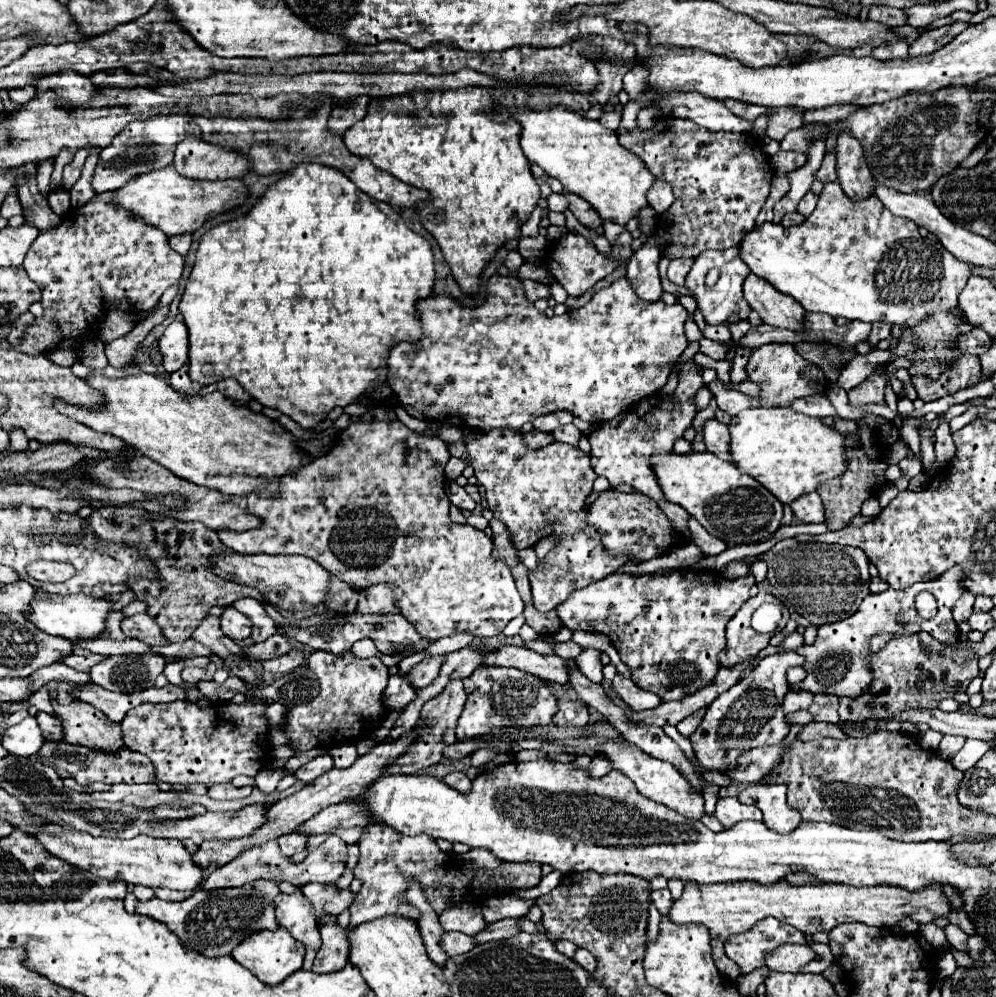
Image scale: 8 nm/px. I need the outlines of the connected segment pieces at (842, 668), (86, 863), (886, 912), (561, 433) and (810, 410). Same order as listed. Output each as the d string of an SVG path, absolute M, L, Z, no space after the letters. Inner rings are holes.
M959 565L947 569L947 573L931 579L931 581L921 581L915 583L909 589L887 589L885 593L873 595L869 593L861 607L847 619L837 621L837 623L827 623L819 627L817 641L813 645L801 645L797 651L807 659L805 661L805 671L807 677L799 685L791 685L791 689L805 689L811 693L833 693L837 697L857 697L863 691L867 691L871 683L871 673L869 673L869 661L875 651L879 651L889 639L899 637L899 635L911 635L917 631L927 631L931 633L937 641L941 643L953 643L959 639L959 627L953 621L951 607L959 601L959 595L965 591L963 587L963 571ZM921 591L929 591L937 603L939 611L933 619L923 619L919 617L915 609L915 597Z
M47 823L33 835L47 853L85 869L101 879L139 883L145 887L167 887L167 889L195 889L201 883L201 869L191 861L191 853L177 839L155 839L149 835L137 835L133 839L109 839L93 837L85 831L67 831L57 823Z
M787 881L773 883L773 885L761 885L761 883L711 883L711 885L699 885L699 883L685 883L683 897L673 901L673 907L669 911L669 919L677 925L705 925L711 935L711 953L717 969L729 977L739 977L739 967L731 963L723 951L723 943L737 933L749 931L755 923L763 921L765 917L775 917L781 923L789 923L795 929L813 935L817 931L831 931L833 927L847 923L847 921L859 921L873 927L893 927L903 917L911 917L917 923L929 923L935 917L945 915L951 923L959 925L967 935L975 935L975 929L967 917L967 913L953 911L941 891L941 885L931 885L923 891L905 891L899 887L851 887L851 885L839 885L839 883L825 883L825 885L805 885L805 887L793 887Z
M571 423L555 429L551 435L553 435L555 441L567 443L567 445L571 445L571 447L577 447L577 445L579 445L579 439L581 439L581 431L579 431L575 425L571 425Z
M813 395L811 399L797 399L797 403L789 403L793 411L811 415L811 417L833 417L835 409L829 403L827 395Z

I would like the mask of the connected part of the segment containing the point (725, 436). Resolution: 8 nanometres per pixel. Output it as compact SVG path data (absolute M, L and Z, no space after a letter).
M709 419L703 425L703 441L707 451L729 461L729 429L717 419Z

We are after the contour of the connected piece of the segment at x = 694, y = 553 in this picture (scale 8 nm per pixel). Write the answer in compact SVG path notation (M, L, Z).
M692 541L684 546L649 561L634 564L631 560L625 563L620 569L623 572L640 575L651 574L660 569L686 568L698 563L704 557L702 551Z

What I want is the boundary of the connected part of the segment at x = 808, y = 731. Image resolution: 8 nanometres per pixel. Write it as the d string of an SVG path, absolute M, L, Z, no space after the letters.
M825 722L809 723L809 725L805 725L805 727L801 729L801 733L797 735L797 739L801 741L811 741L821 737L833 737L845 740L849 736L843 733L838 726Z

